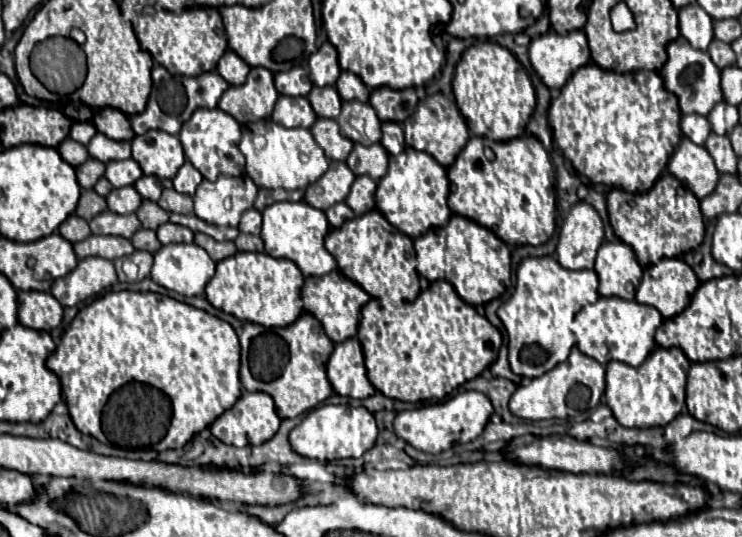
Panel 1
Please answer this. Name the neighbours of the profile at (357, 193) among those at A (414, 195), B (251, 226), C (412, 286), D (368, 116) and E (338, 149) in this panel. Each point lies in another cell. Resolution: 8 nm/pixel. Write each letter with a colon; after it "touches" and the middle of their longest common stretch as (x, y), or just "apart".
A: touches (374, 195)
B: apart
C: touches (366, 212)
D: apart
E: apart

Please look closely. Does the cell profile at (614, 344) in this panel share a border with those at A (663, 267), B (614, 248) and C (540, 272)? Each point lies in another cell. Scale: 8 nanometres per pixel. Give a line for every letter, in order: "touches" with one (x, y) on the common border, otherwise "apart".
A: touches (651, 306)
B: touches (617, 296)
C: touches (575, 316)

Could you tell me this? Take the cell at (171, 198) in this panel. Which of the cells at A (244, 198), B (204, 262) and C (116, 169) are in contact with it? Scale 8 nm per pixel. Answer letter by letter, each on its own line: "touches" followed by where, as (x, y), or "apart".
A: touches (193, 203)
B: apart
C: apart

